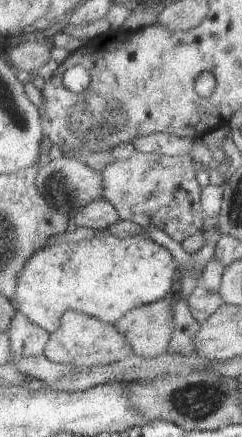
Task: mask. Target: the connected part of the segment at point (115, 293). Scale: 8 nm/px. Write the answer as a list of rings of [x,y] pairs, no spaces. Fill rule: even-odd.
[[[106,234],[82,242],[52,245],[29,260],[26,272],[19,280],[17,308],[52,335],[62,328],[62,318],[70,310],[86,312],[108,324],[118,324],[130,311],[172,297],[178,268],[178,261],[168,248],[142,235],[119,237]]]

